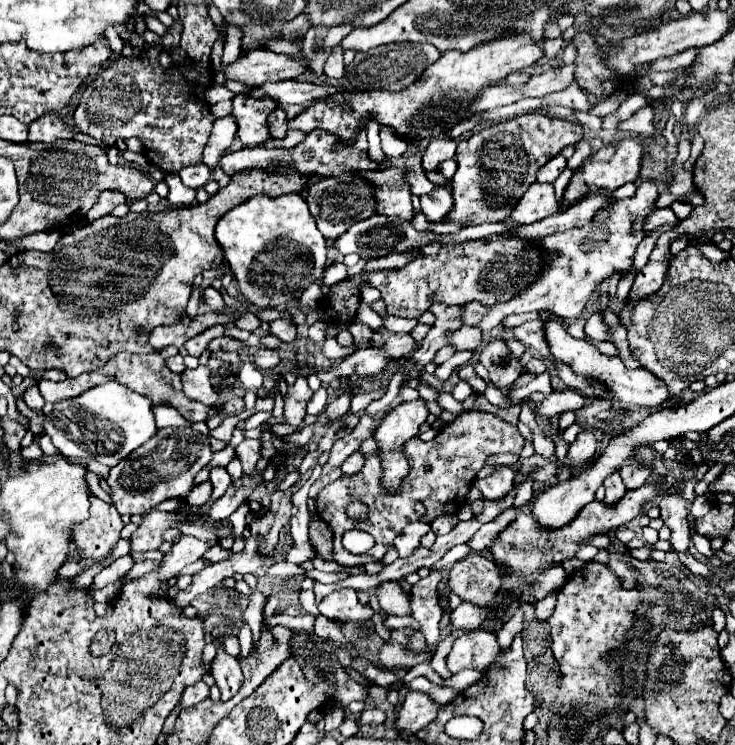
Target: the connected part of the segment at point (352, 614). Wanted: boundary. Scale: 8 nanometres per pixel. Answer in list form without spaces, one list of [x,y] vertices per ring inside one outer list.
[[[352,588],[334,591],[323,598],[323,602],[319,604],[319,612],[337,622],[365,620],[365,606],[359,602],[357,591]]]

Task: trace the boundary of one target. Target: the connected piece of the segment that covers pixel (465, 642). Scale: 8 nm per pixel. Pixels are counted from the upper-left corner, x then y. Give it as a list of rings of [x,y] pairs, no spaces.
[[[477,628],[477,630],[463,632],[455,640],[453,650],[447,656],[447,666],[451,674],[457,674],[463,668],[483,670],[495,660],[495,656],[497,656],[495,634]]]

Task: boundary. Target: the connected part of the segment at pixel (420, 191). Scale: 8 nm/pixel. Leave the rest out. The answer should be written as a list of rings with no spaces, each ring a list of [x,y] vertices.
[[[416,154],[413,158],[407,158],[407,166],[405,166],[405,168],[409,168],[411,192],[412,194],[415,194],[415,196],[431,194],[431,192],[437,188],[437,184],[435,184],[435,182],[431,182],[431,180],[421,172],[421,164],[419,164],[421,161],[422,156],[420,154]]]

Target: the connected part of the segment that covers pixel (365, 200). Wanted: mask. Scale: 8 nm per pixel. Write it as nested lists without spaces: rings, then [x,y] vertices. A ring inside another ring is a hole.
[[[343,172],[339,176],[321,178],[317,184],[307,188],[305,202],[309,204],[309,212],[315,218],[317,228],[329,240],[335,240],[341,232],[347,232],[357,220],[365,220],[377,212],[375,186],[359,176],[359,172]]]

